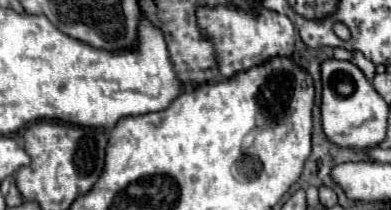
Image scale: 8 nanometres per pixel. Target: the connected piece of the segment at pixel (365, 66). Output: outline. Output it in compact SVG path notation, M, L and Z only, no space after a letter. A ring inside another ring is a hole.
M359 51L353 53L353 63L355 63L355 65L365 73L365 77L371 81L371 77L375 75L375 65L373 65L369 59L365 59Z

